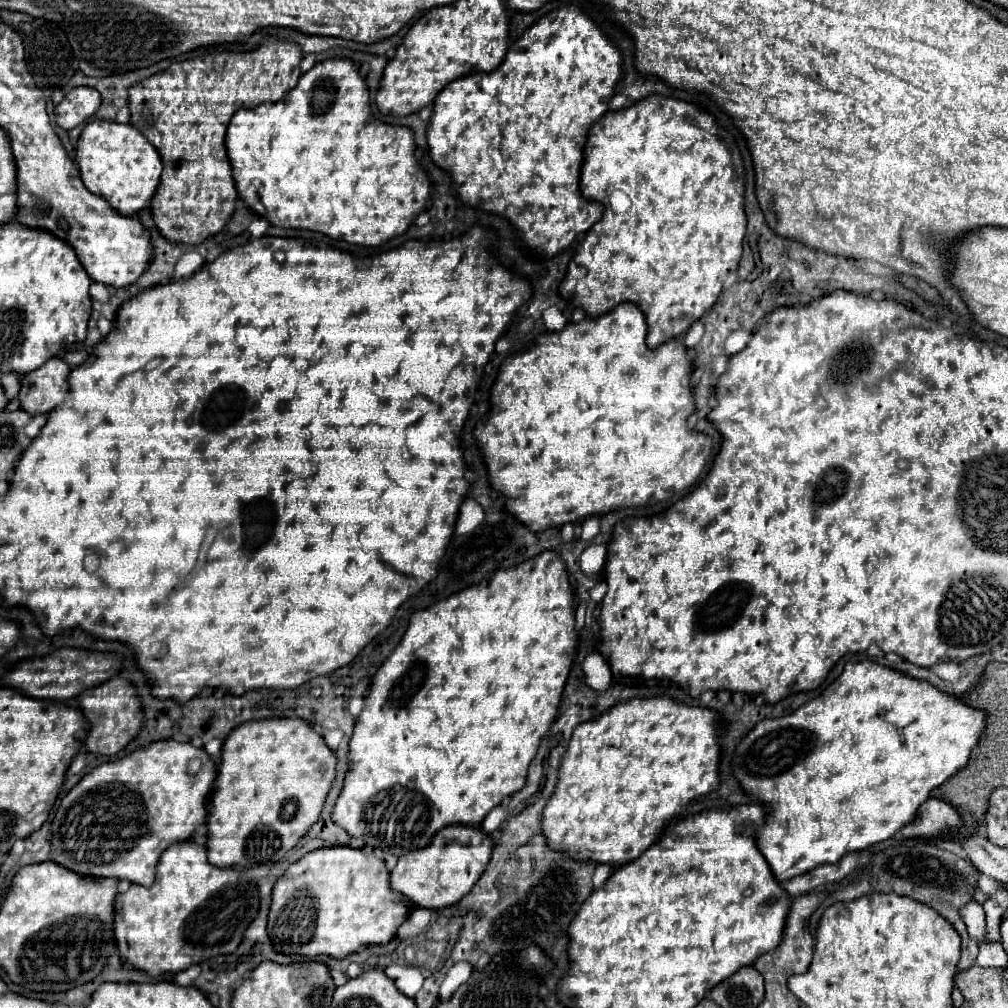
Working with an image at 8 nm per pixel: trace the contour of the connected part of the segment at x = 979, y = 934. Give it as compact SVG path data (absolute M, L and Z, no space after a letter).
M970 901L970 903L962 905L960 917L966 923L968 935L972 939L976 939L978 943L982 943L984 941L984 929L986 929L986 915L984 915L982 905L978 901Z

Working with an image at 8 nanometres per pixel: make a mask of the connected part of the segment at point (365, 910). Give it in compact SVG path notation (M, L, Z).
M322 847L292 863L282 877L276 879L272 889L272 903L268 911L268 937L278 953L316 957L328 955L344 959L350 953L368 945L386 945L394 939L398 927L406 921L410 907L402 895L394 893L388 883L388 869L382 859L370 849L350 847Z

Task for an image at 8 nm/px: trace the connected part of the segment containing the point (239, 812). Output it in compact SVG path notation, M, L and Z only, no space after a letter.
M260 719L242 723L224 739L218 781L210 795L208 861L226 869L272 865L318 821L336 775L336 755L304 719Z

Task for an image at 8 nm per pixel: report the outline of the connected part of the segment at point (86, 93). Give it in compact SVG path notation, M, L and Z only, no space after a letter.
M76 87L66 93L60 105L56 105L56 123L70 131L76 125L88 121L100 107L100 93L90 87Z

